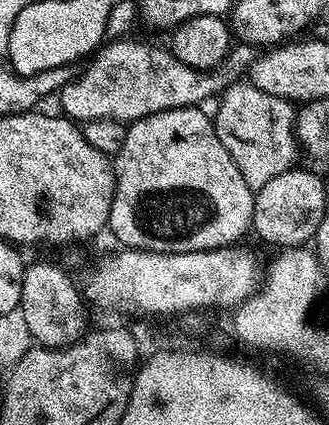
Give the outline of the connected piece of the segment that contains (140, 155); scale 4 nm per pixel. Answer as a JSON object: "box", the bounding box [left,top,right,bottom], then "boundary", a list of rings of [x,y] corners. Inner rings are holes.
{"box":[107,106,256,254],"boundary":[[[190,106],[160,110],[128,125],[126,143],[122,143],[114,157],[116,190],[107,223],[121,246],[151,253],[189,254],[239,242],[236,240],[252,229],[256,194],[246,179],[242,179],[242,171],[230,159],[230,151],[222,147],[213,118],[203,111]]]}

